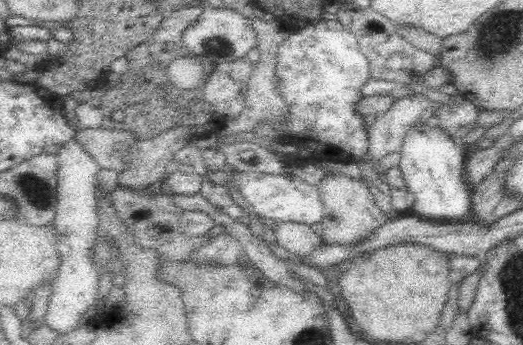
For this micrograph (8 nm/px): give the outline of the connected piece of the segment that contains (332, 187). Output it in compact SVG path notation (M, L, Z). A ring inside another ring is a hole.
M327 174L317 184L324 214L321 218L322 239L329 245L357 245L369 239L381 225L388 222L371 195L363 179L352 179L345 174Z

